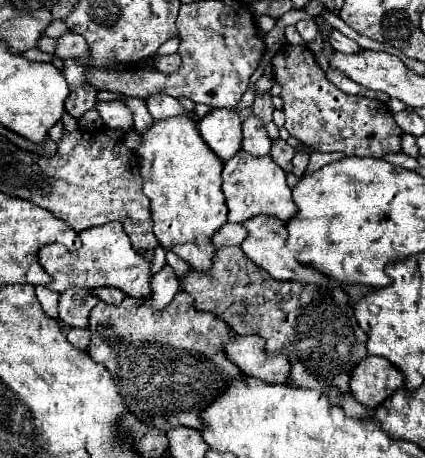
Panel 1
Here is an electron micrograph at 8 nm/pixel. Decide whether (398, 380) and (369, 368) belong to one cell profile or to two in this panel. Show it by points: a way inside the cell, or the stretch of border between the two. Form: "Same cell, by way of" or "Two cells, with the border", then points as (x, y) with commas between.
Same cell, by way of (387, 371)

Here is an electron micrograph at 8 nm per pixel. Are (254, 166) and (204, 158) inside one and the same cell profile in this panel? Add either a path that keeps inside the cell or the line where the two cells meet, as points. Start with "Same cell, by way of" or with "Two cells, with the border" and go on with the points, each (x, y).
Two cells, with the border (223, 162), (223, 171), (221, 174), (222, 191), (224, 192), (226, 198), (226, 205), (228, 208), (228, 222)

